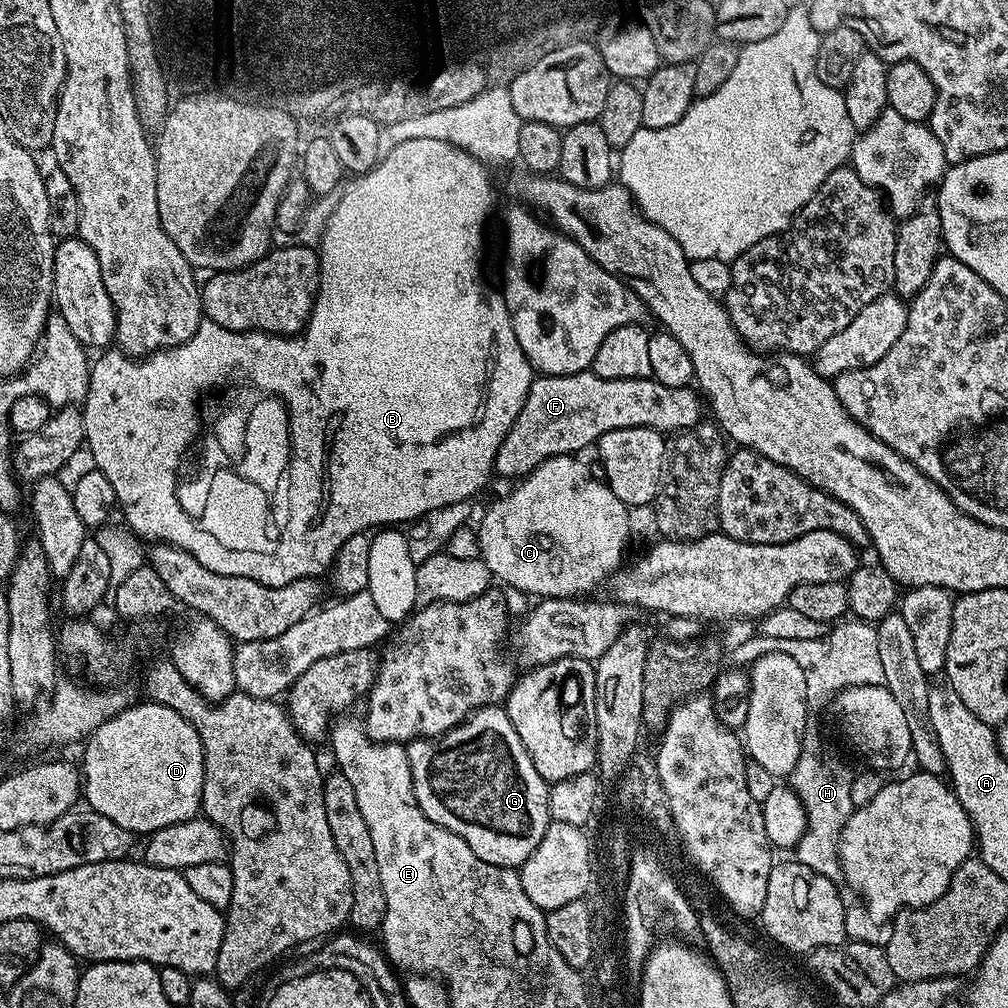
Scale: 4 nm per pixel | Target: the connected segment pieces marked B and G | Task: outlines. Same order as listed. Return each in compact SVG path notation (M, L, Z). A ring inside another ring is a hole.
M414 138L413 141L402 142L401 145L395 146L390 154L379 159L379 163L364 175L357 175L352 181L353 184L348 189L343 189L344 197L336 204L336 209L332 212L332 217L328 220L328 225L324 228L324 237L318 243L318 255L320 258L320 289L316 291L316 304L312 308L312 313L305 324L304 329L294 336L277 336L270 332L231 332L226 330L226 326L218 326L218 322L207 318L201 319L198 330L194 330L194 338L190 338L186 343L179 344L173 348L163 348L160 352L152 352L143 358L133 358L126 352L119 350L104 350L99 353L100 356L91 361L90 371L88 373L88 393L82 401L82 411L84 414L84 442L94 454L96 470L101 471L106 476L114 488L116 495L116 504L118 508L124 511L123 523L127 525L133 533L139 537L150 536L150 540L161 544L173 544L198 558L206 570L214 570L214 574L230 574L238 578L250 578L262 586L286 586L290 582L298 582L302 578L311 576L320 578L331 569L335 562L339 548L343 546L347 539L360 533L367 533L369 530L379 529L381 526L404 526L409 520L418 518L430 510L438 510L438 506L450 506L454 502L463 500L472 500L475 492L480 492L484 488L484 483L488 480L488 475L493 475L496 466L496 455L510 430L514 426L514 418L518 418L518 410L522 410L522 402L526 402L526 394L530 390L534 379L534 369L526 354L522 354L522 346L518 346L518 338L514 338L514 326L508 313L508 307L504 301L503 295L499 291L488 293L488 284L484 281L484 272L480 269L480 251L484 248L484 219L488 216L488 211L492 208L492 180L488 177L489 170L483 163L476 160L468 152L461 148L456 148L446 141L435 141L434 138ZM352 318L380 318L382 326L390 328L392 332L410 332L412 336L424 336L428 348L432 352L440 352L440 356L326 356L326 332L344 332L344 326L352 326ZM245 371L255 377L258 384L270 388L271 393L279 392L292 404L291 420L228 420L228 432L200 432L200 416L228 416L228 404L231 400L233 377L237 373Z
M503 707L479 708L462 723L455 724L449 732L411 741L407 750L416 801L430 822L458 834L458 838L462 838L466 846L470 846L470 850L482 858L482 862L490 862L494 866L519 869L526 858L534 854L550 823L550 784L540 777L538 770L534 770L534 762L526 746L522 746L522 738L518 738Z

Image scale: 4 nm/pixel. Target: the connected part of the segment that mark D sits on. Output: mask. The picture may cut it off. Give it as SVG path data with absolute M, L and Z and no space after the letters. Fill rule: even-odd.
M136 702L125 708L123 712L118 713L114 718L102 722L102 726L98 726L98 730L94 730L91 736L87 737L84 746L84 764L82 763L83 799L85 801L88 799L87 807L91 811L98 814L106 814L106 818L110 818L110 822L118 822L118 826L122 826L134 834L140 834L140 832L149 834L162 830L163 827L174 826L175 823L194 819L201 811L200 799L202 798L202 786L204 785L204 751L202 750L202 742L200 741L200 735L196 732L196 728L190 722L186 722L186 718L182 718L182 714L178 714L161 704L151 702L139 704L139 702Z

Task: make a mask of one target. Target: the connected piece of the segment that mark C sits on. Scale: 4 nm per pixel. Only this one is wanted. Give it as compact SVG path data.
M575 455L555 456L549 460L543 460L533 472L519 481L520 484L513 492L505 494L501 500L496 500L484 512L484 517L478 523L478 535L480 538L480 559L491 570L497 581L509 584L520 592L533 592L536 598L580 598L591 588L596 587L602 580L607 581L625 563L624 551L628 548L628 515L629 509L611 492L602 480L590 474L588 464L580 461Z

